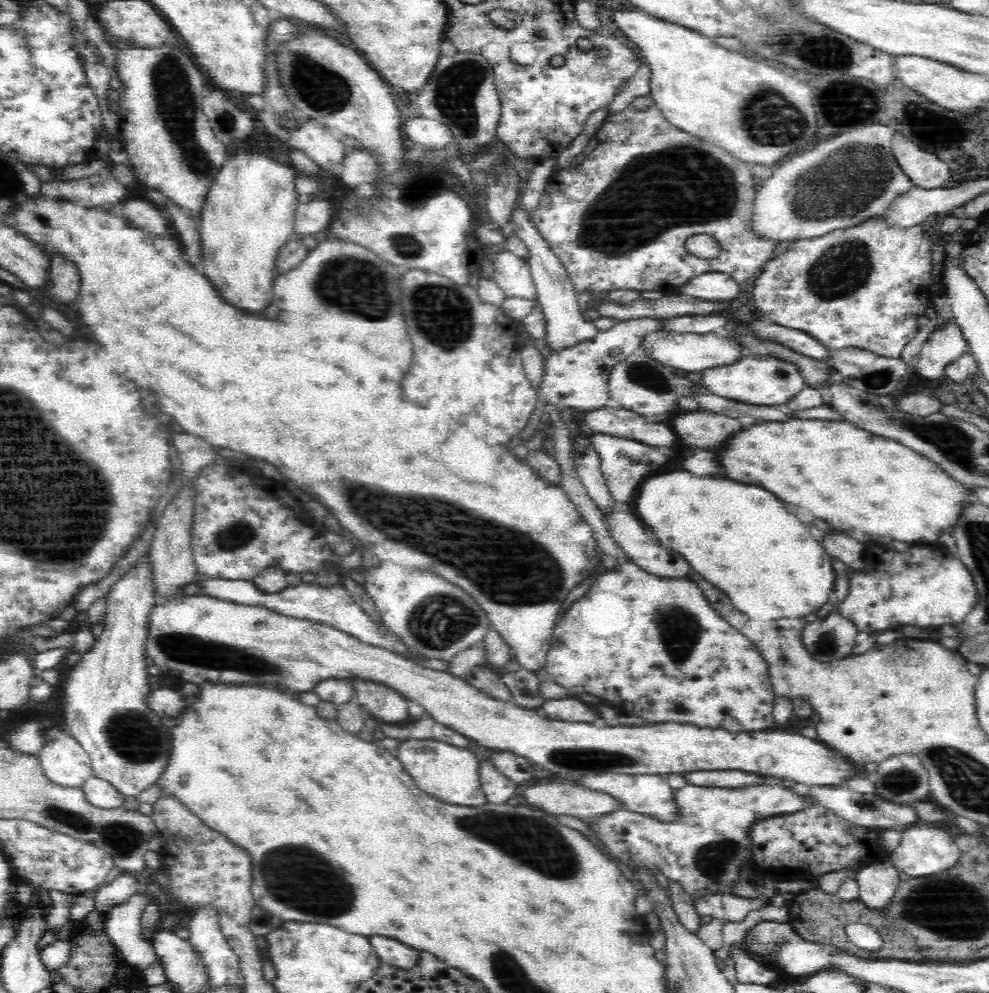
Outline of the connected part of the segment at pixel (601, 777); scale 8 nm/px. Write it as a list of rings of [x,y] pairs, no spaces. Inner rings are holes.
[[[602,773],[581,778],[578,784],[588,787],[590,790],[599,790],[611,794],[632,812],[650,815],[660,821],[679,820],[679,806],[675,801],[675,790],[667,783],[666,777],[663,775]]]

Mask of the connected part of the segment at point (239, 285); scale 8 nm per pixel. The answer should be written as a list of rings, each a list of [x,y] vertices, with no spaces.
[[[237,146],[236,154],[232,154],[228,162],[220,167],[198,219],[202,256],[206,262],[204,274],[224,301],[238,309],[244,309],[245,312],[260,316],[271,312],[276,258],[282,246],[294,235],[294,214],[299,204],[294,180],[298,172],[284,162],[268,158],[266,154],[252,152],[256,152],[256,149]]]

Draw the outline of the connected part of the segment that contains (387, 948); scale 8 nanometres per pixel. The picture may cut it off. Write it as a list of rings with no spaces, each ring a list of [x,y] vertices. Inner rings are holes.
[[[382,935],[369,937],[369,941],[381,962],[386,965],[395,966],[397,969],[412,970],[419,962],[420,950],[405,945],[402,941]]]

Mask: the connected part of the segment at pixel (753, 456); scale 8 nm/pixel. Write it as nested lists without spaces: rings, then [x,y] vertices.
[[[786,420],[786,422],[764,422],[764,424],[754,424],[750,428],[740,430],[740,434],[736,434],[736,438],[732,438],[732,442],[728,442],[728,446],[718,454],[720,460],[720,468],[722,472],[738,482],[746,482],[746,484],[758,484],[770,492],[774,492],[780,500],[796,504],[797,507],[808,508],[812,514],[816,514],[818,518],[828,520],[834,528],[838,528],[838,532],[844,532],[852,538],[856,538],[861,542],[892,542],[892,540],[904,540],[904,542],[924,542],[930,544],[937,540],[940,530],[954,529],[956,521],[959,520],[960,513],[963,513],[963,508],[968,505],[968,496],[970,490],[965,484],[954,480],[947,472],[942,470],[942,467],[935,462],[932,462],[924,455],[908,448],[901,442],[880,437],[866,430],[857,428],[849,421],[828,421],[828,420]]]

